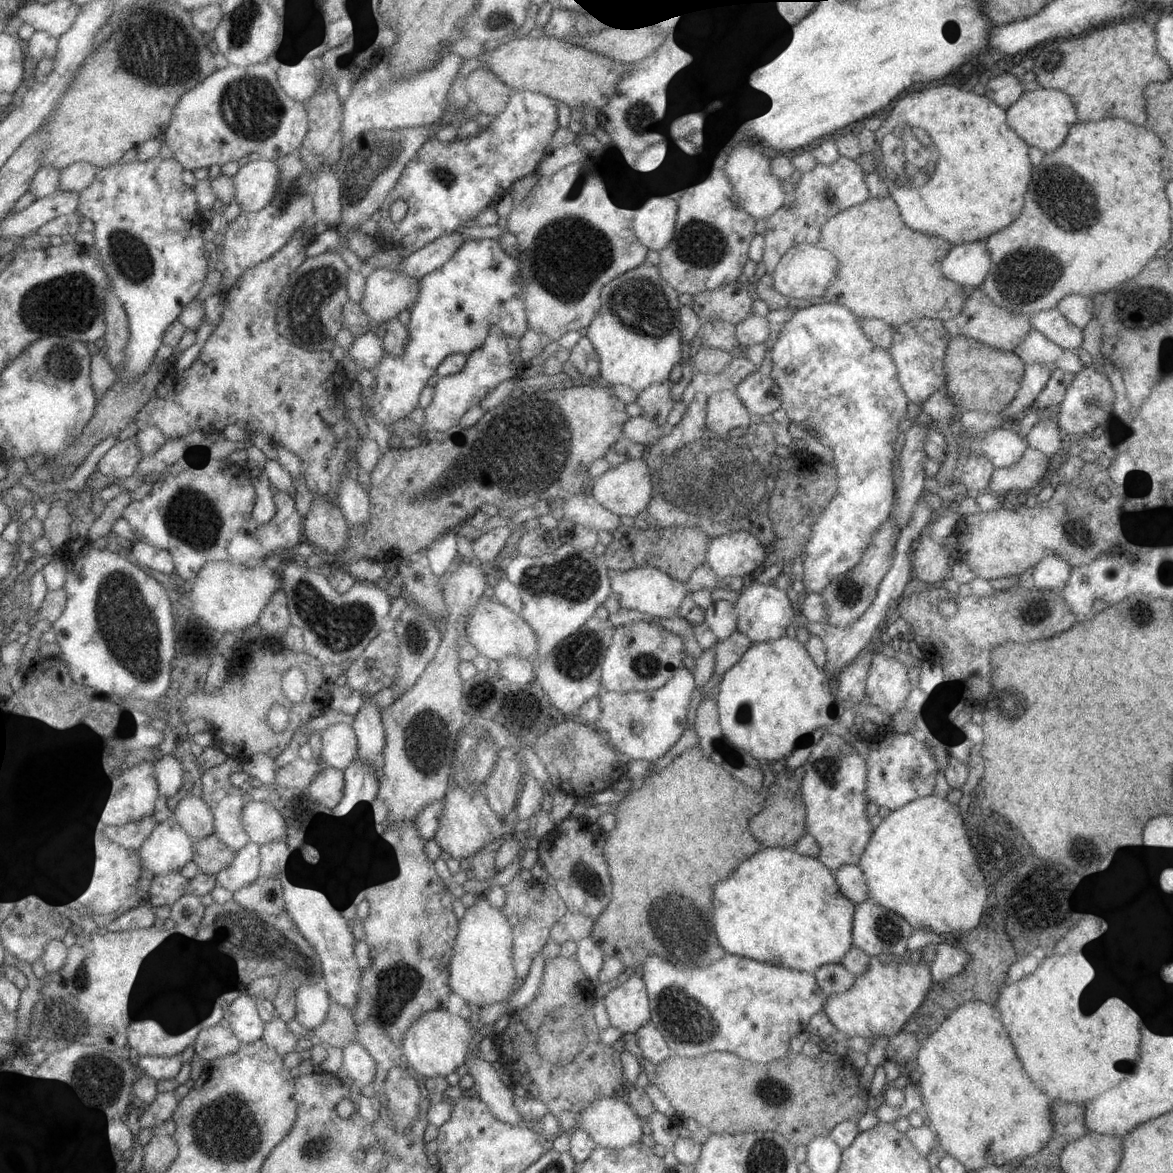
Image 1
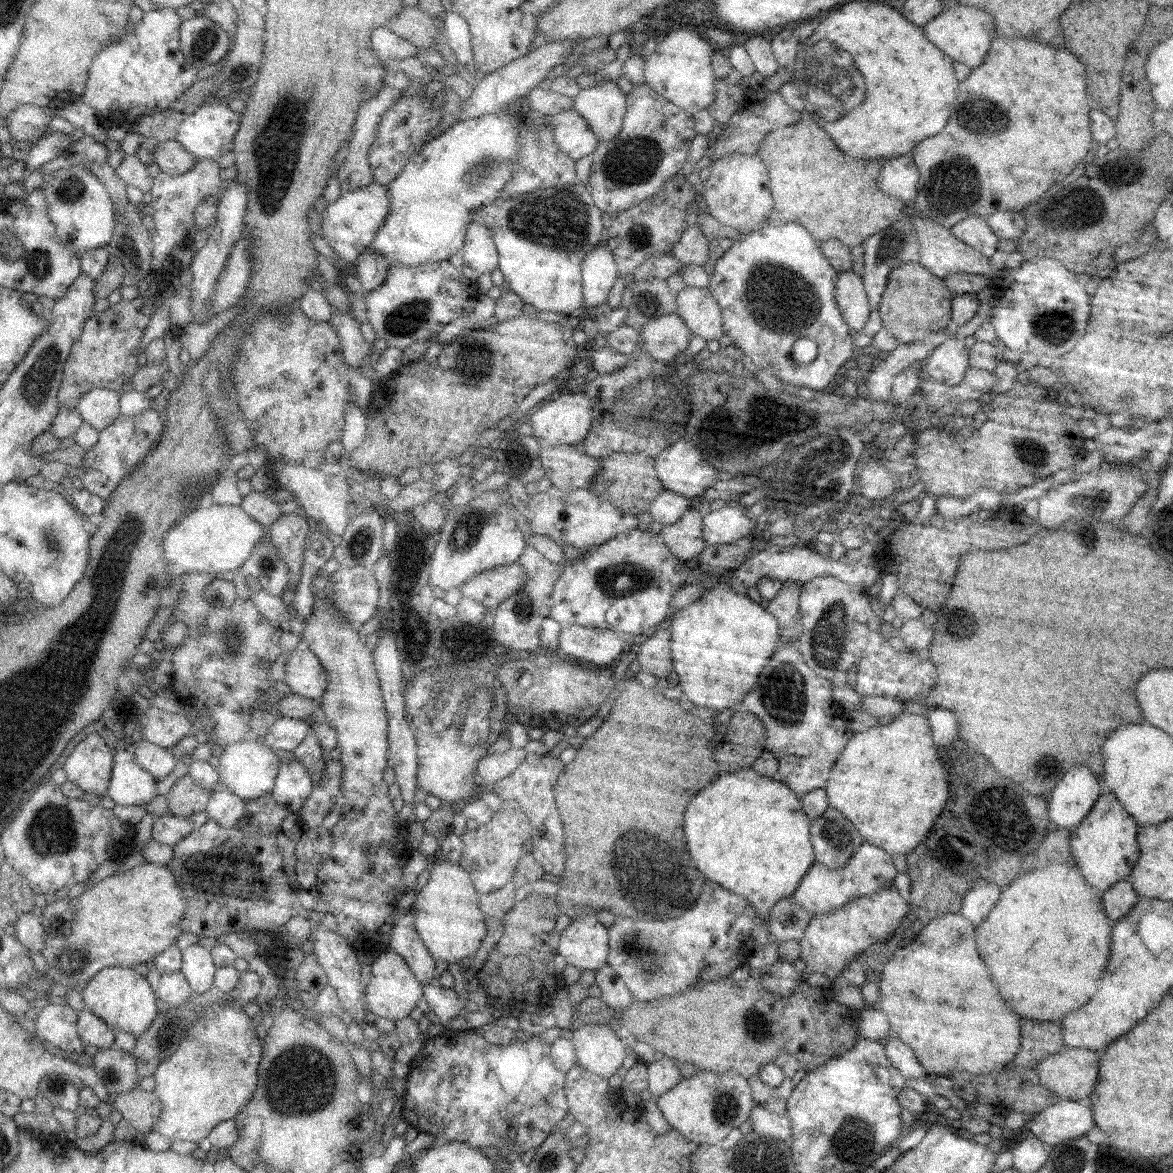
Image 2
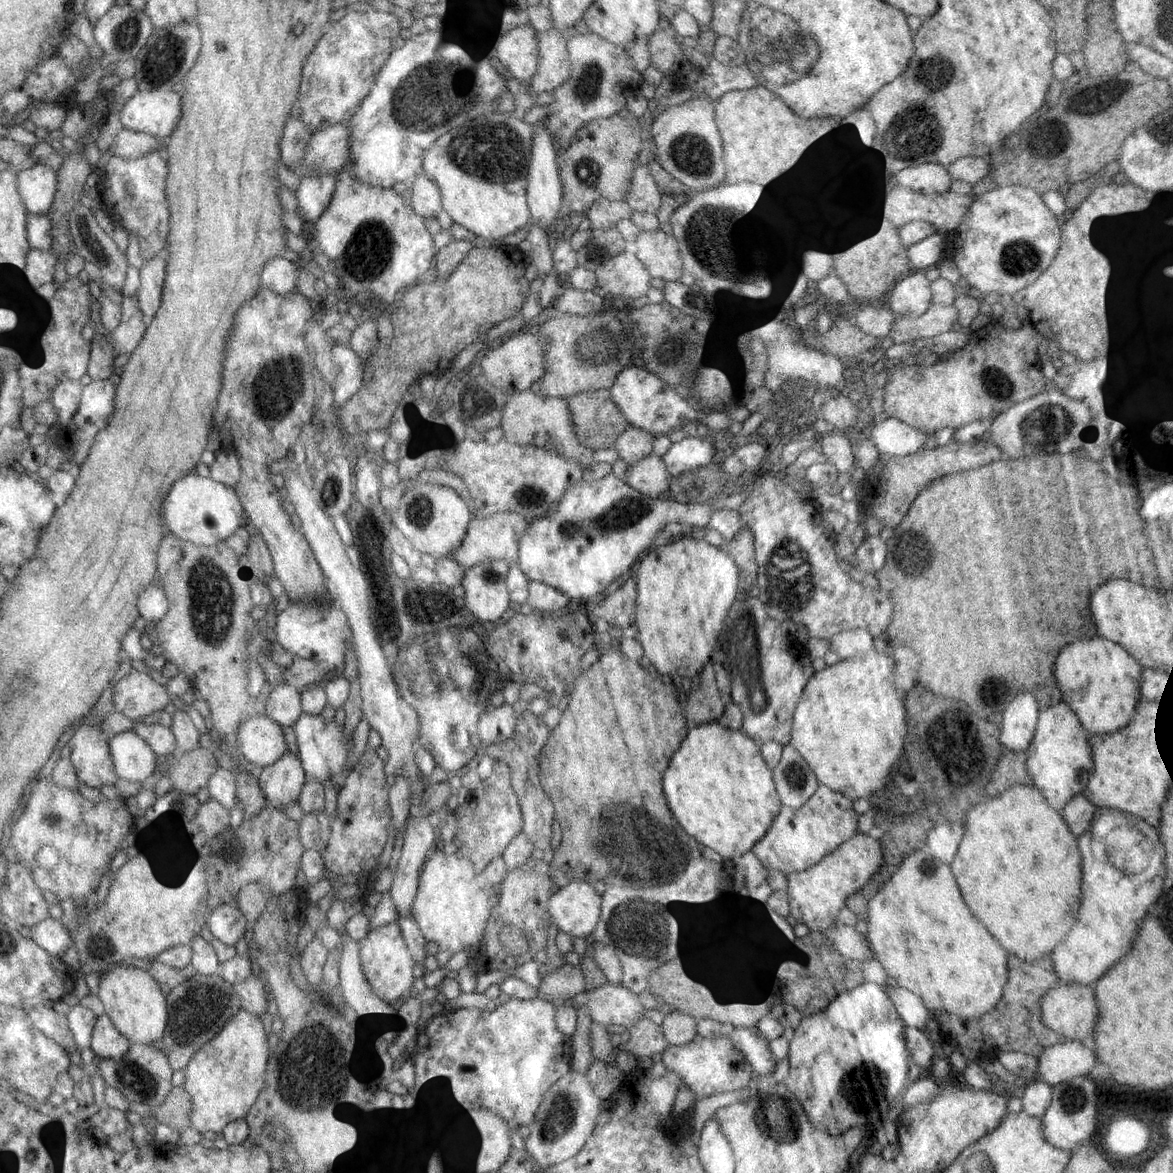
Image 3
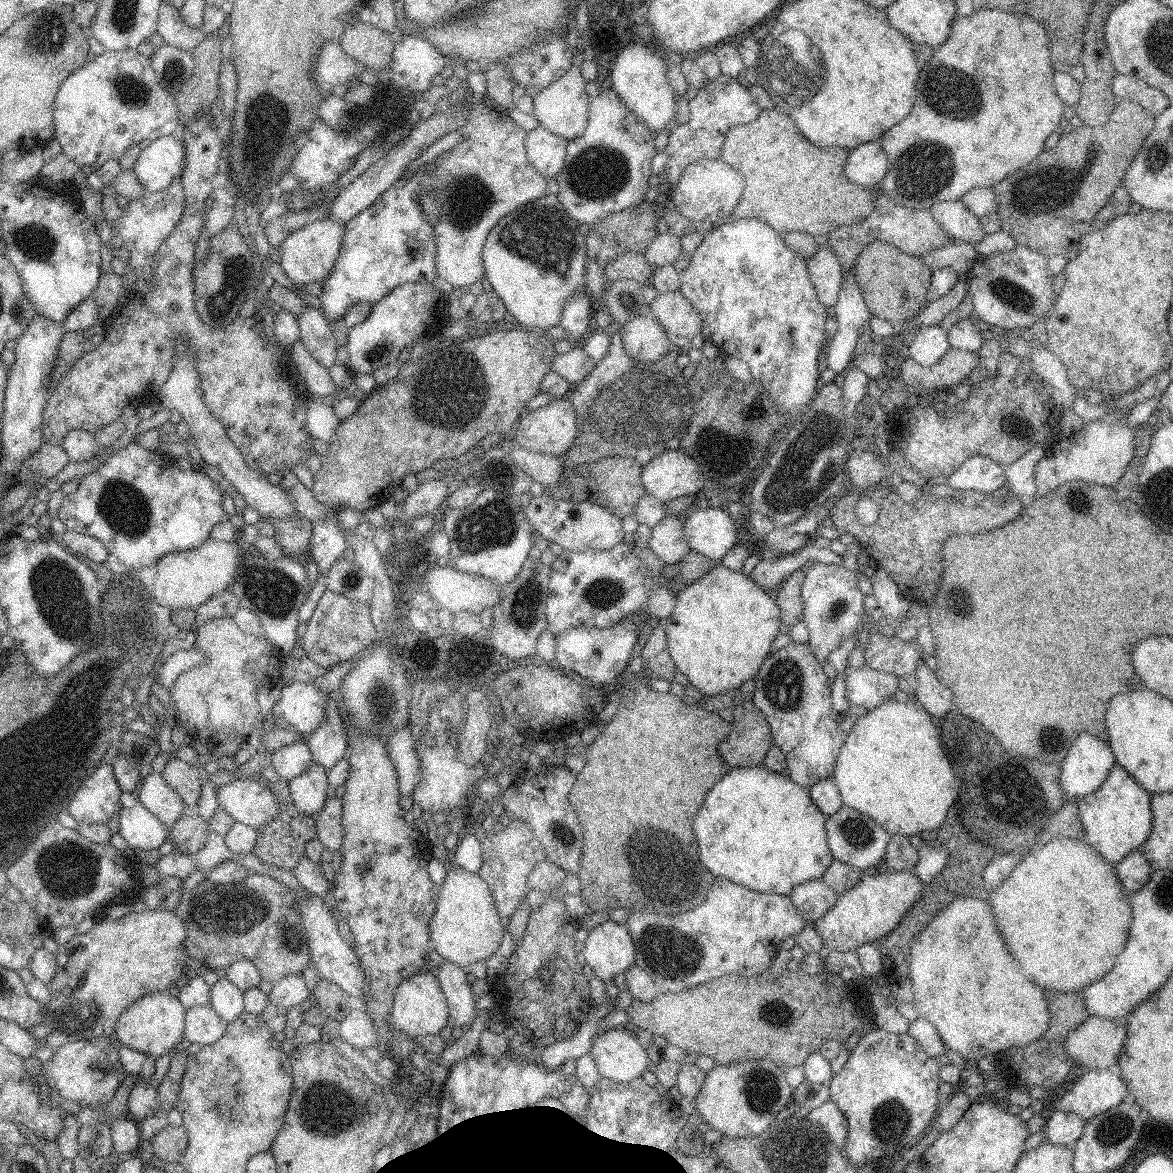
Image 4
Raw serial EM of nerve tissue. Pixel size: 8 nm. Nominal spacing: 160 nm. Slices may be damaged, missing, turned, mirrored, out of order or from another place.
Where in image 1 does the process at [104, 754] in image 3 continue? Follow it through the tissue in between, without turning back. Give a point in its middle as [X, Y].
[130, 796]

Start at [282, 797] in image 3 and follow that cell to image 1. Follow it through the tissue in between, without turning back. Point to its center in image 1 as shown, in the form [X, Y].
[360, 785]

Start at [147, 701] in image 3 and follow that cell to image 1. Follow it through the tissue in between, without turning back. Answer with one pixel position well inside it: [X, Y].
[225, 801]

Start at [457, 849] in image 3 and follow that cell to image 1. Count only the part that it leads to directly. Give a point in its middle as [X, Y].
[531, 908]

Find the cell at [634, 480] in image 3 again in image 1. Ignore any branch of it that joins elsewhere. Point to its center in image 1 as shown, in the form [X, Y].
[721, 618]

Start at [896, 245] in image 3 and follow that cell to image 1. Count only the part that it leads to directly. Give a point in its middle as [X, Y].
[976, 378]

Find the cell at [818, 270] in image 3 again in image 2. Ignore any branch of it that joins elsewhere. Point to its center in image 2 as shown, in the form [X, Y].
[851, 298]

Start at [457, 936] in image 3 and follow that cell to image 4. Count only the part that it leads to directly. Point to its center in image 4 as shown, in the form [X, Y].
[466, 927]

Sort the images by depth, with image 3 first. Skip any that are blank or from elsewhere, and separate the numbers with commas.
3, 2, 4, 1

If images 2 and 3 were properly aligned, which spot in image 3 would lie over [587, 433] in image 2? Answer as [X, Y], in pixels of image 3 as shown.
[532, 374]

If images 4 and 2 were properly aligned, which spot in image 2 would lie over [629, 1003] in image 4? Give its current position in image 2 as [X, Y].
[597, 997]

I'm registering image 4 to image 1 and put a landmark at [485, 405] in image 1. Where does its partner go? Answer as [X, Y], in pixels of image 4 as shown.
[396, 360]

